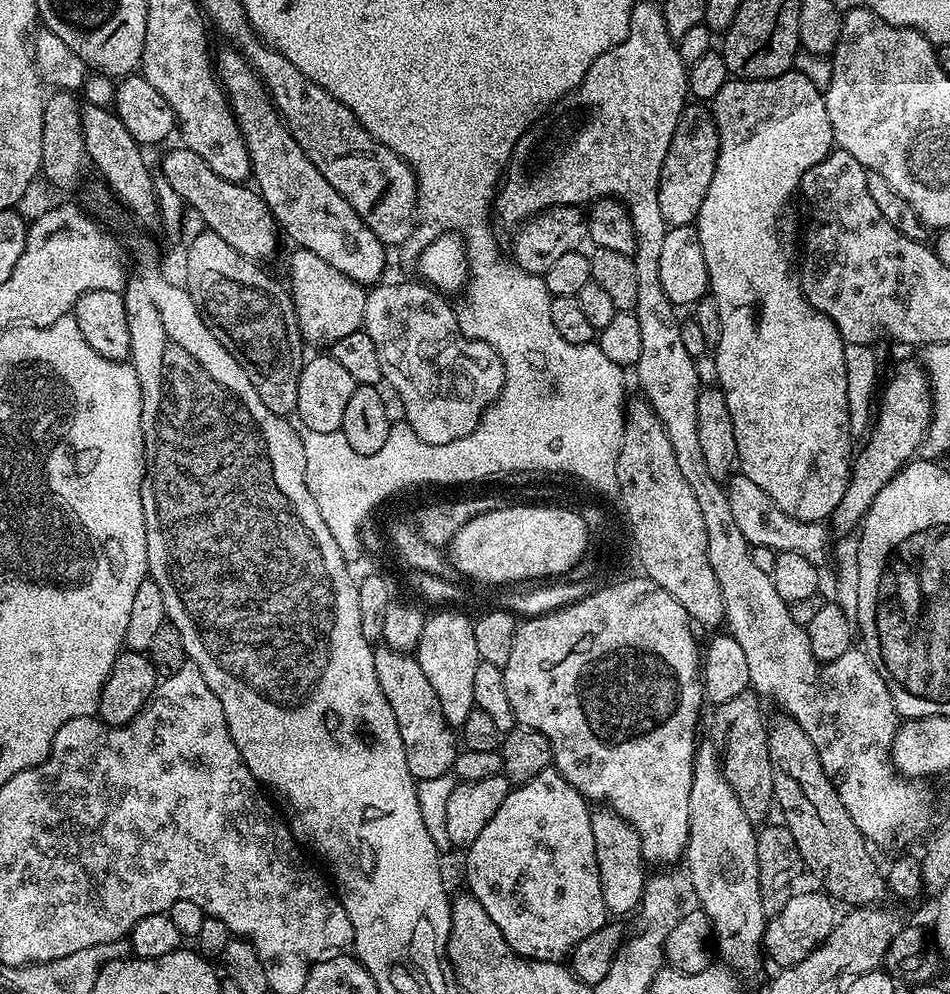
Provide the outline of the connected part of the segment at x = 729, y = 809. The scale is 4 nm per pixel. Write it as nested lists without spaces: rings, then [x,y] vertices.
[[[704,742],[697,747],[696,757],[692,763],[694,774],[690,786],[690,834],[688,835],[688,876],[692,879],[692,888],[696,891],[699,911],[708,916],[712,923],[714,948],[719,959],[733,970],[741,968],[744,972],[752,972],[762,959],[764,928],[766,917],[762,910],[762,894],[758,886],[758,846],[756,845],[757,825],[746,818],[746,810],[734,798],[734,790],[730,790],[730,782],[720,769],[720,760],[711,743]]]

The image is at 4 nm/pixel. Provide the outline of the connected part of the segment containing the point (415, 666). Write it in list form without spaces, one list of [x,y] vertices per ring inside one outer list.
[[[377,647],[374,651],[374,674],[378,674],[378,686],[382,686],[382,694],[386,702],[390,702],[390,710],[394,710],[398,734],[402,734],[402,746],[406,746],[406,766],[410,766],[412,777],[419,782],[449,775],[452,763],[456,761],[458,736],[453,725],[446,722],[438,694],[434,694],[434,686],[430,686],[430,678],[426,678],[415,655]]]

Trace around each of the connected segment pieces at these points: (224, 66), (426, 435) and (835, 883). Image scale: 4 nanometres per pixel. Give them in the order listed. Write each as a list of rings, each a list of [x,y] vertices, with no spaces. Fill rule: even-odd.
[[[231,46],[225,49],[225,52],[215,53],[214,71],[222,81],[224,95],[232,105],[236,124],[250,154],[251,179],[256,180],[255,187],[272,211],[279,231],[283,235],[285,232],[296,248],[305,248],[310,254],[318,254],[318,258],[326,258],[334,270],[342,270],[342,274],[356,284],[375,285],[384,272],[385,244],[362,222],[362,218],[358,218],[354,206],[350,206],[350,202],[322,178],[318,166],[306,158],[302,146],[298,146],[284,125],[264,90],[264,83],[248,61],[237,49]]]
[[[382,282],[371,287],[363,325],[381,352],[380,360],[386,369],[388,383],[398,390],[405,423],[427,445],[446,445],[469,436],[476,429],[482,413],[501,394],[505,384],[505,367],[502,366],[501,356],[488,343],[468,339],[462,334],[459,315],[443,293],[427,283],[418,282]]]
[[[783,714],[777,717],[773,724],[771,721],[767,725],[768,749],[776,787],[774,802],[782,806],[786,814],[784,827],[794,834],[805,869],[820,879],[819,887],[833,901],[848,904],[844,906],[872,906],[883,901],[880,899],[886,896],[886,880],[882,868],[876,865],[872,857],[873,849],[858,826],[854,826],[850,814],[846,814],[842,798],[838,798],[832,780],[826,770],[822,770],[814,742],[806,738],[806,730],[802,730],[798,722]]]

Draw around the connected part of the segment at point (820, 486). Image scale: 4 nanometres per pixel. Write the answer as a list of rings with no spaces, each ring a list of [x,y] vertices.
[[[795,70],[782,74],[778,78],[765,80],[737,80],[730,78],[722,90],[710,101],[712,121],[720,135],[718,162],[714,166],[714,178],[710,178],[710,190],[706,190],[706,198],[702,198],[702,206],[698,210],[694,227],[698,234],[698,242],[702,242],[702,255],[706,257],[708,267],[708,287],[710,298],[718,306],[718,318],[722,318],[722,338],[714,345],[716,352],[716,376],[718,386],[724,391],[726,406],[730,406],[730,418],[734,418],[734,442],[738,442],[738,468],[746,478],[760,486],[777,504],[778,509],[788,516],[800,521],[824,522],[831,517],[832,511],[842,502],[842,494],[846,494],[848,478],[852,475],[852,459],[854,433],[850,426],[848,399],[846,398],[846,358],[844,357],[844,340],[838,334],[834,322],[826,318],[804,296],[800,288],[799,275],[794,271],[794,264],[788,261],[788,252],[780,241],[780,215],[788,204],[788,199],[797,195],[800,177],[810,170],[810,166],[818,166],[822,158],[833,151],[832,127],[830,114],[826,114],[826,102],[823,91],[814,86],[805,75]]]

